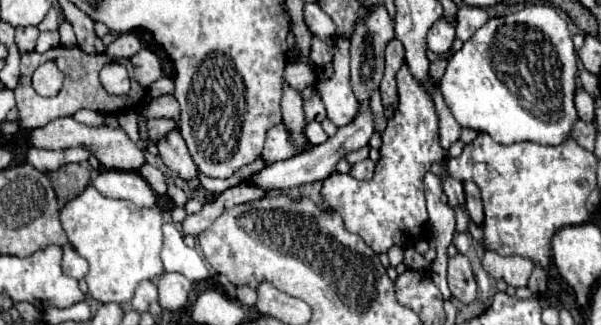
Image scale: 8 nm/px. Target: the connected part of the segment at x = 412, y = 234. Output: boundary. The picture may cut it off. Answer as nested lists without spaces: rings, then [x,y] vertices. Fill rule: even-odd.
[[[407,65],[397,73],[399,103],[392,119],[383,131],[383,145],[379,149],[379,161],[369,181],[353,179],[333,171],[321,187],[321,195],[331,211],[343,217],[347,231],[357,233],[375,253],[387,253],[393,245],[403,249],[413,247],[427,233],[427,207],[423,197],[423,175],[437,161],[447,157],[447,151],[439,145],[439,121],[435,105],[425,87],[413,79]],[[393,137],[393,145],[391,145]]]

